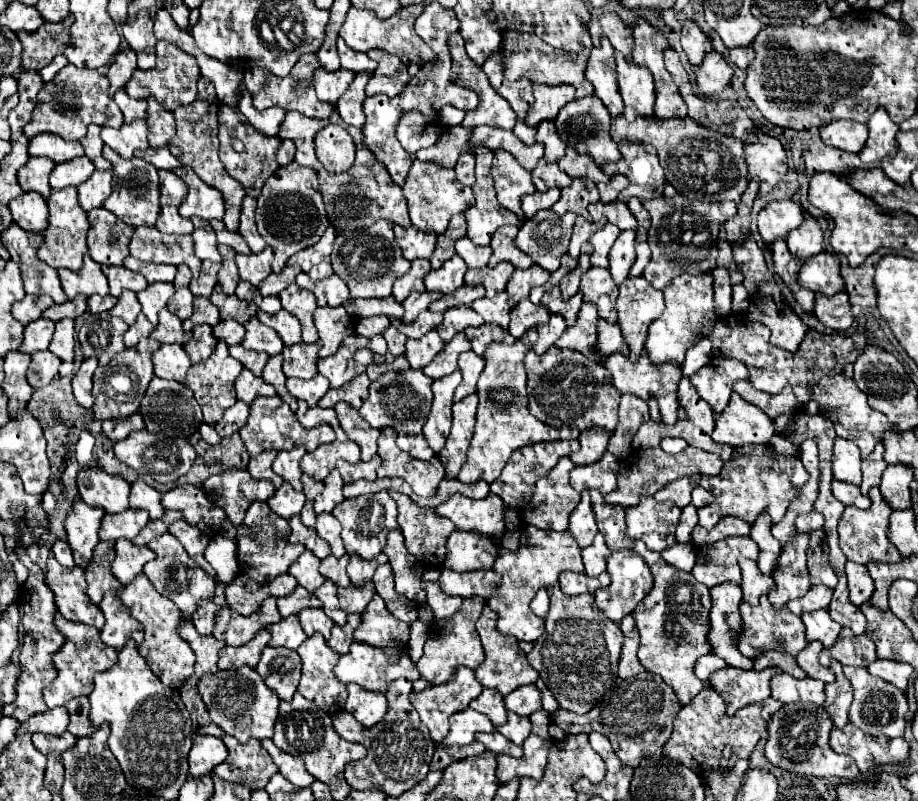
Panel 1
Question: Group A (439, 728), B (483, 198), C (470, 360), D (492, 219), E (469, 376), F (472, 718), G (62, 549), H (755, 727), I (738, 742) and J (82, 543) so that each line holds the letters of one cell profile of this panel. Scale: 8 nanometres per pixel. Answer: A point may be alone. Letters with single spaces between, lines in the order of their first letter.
A
B D
C E
F
G
H I
J

